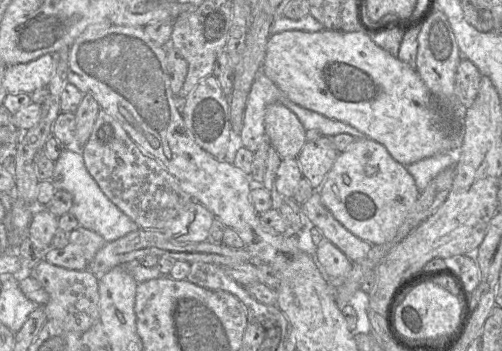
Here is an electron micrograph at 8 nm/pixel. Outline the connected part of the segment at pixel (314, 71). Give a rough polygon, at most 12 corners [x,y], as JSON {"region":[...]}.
{"region":[[352,32],[270,35],[261,71],[404,166],[463,126],[416,69]]}

